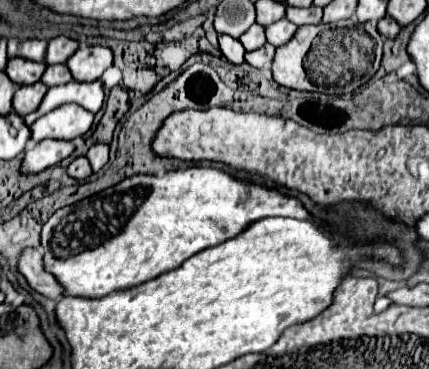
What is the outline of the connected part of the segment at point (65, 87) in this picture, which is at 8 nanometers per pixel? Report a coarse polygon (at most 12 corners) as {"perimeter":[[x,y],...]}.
{"perimeter":[[72,80],[46,92],[38,110],[24,116],[30,126],[62,104],[98,112],[104,104],[102,80]]}

